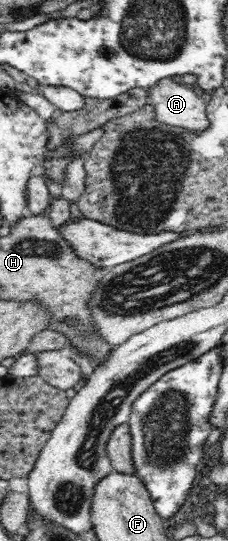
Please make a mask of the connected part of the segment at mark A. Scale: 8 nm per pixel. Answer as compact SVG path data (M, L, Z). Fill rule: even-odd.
M164 77L148 88L148 95L158 121L189 132L207 128L207 104L180 78Z

